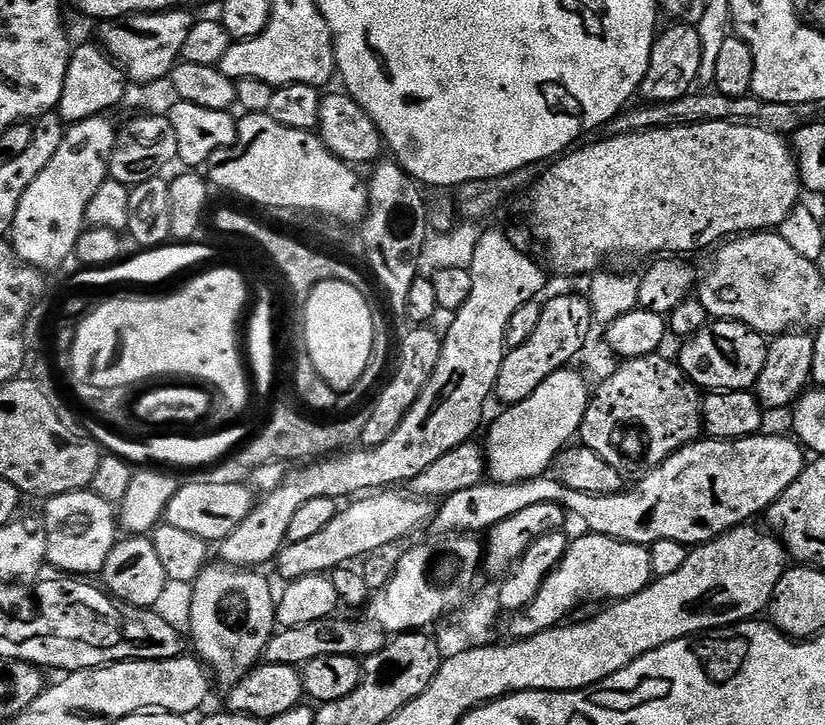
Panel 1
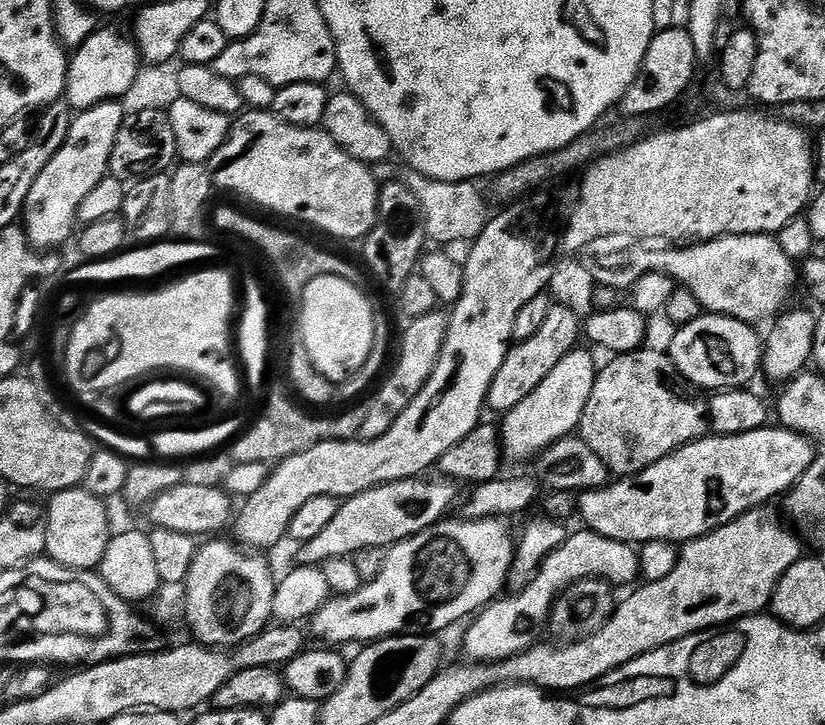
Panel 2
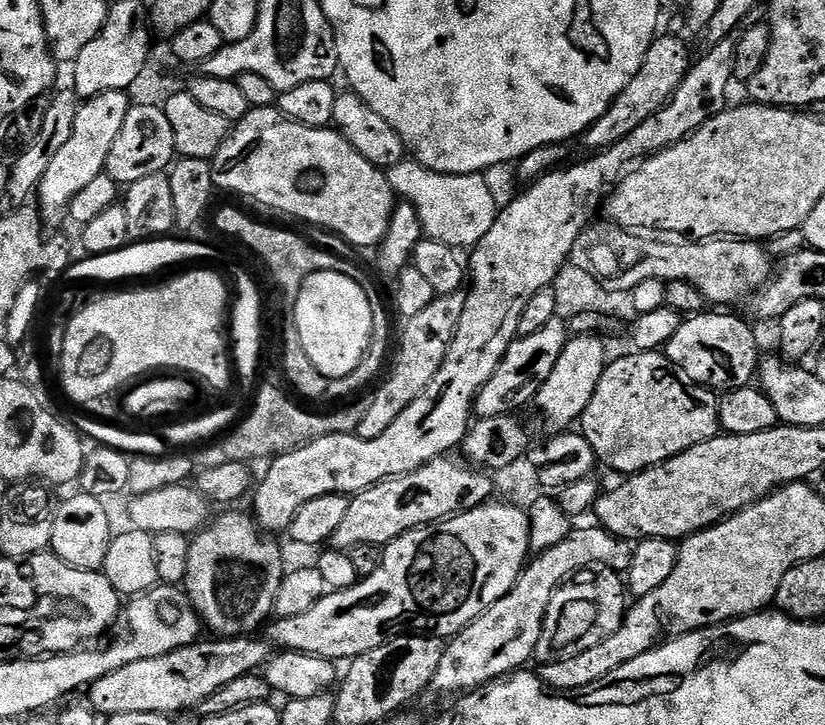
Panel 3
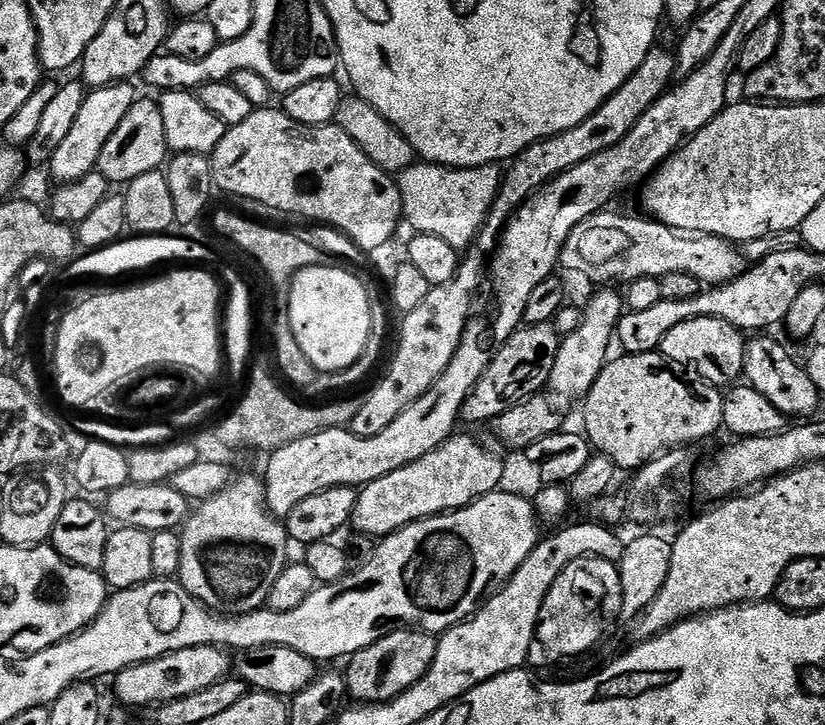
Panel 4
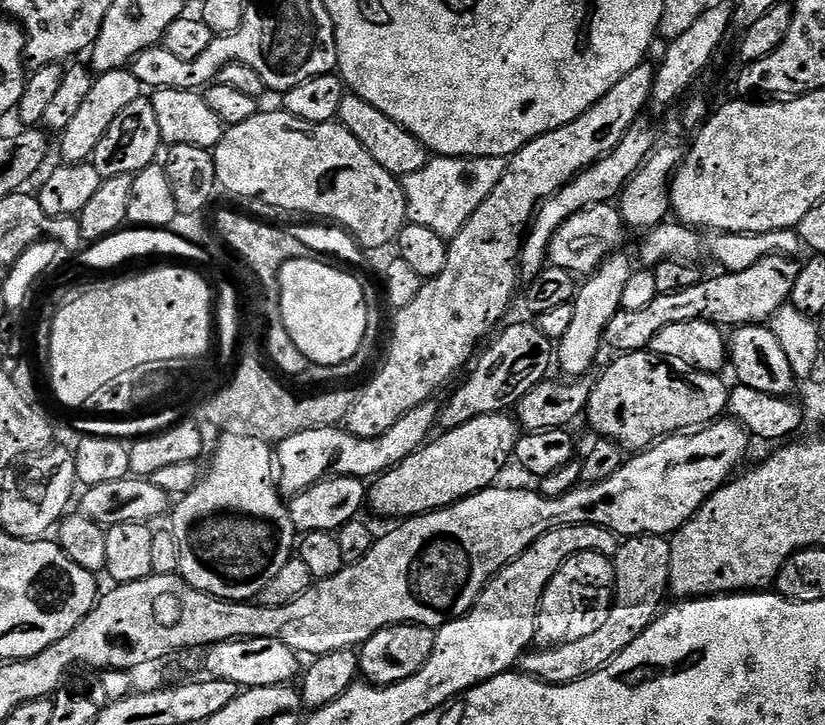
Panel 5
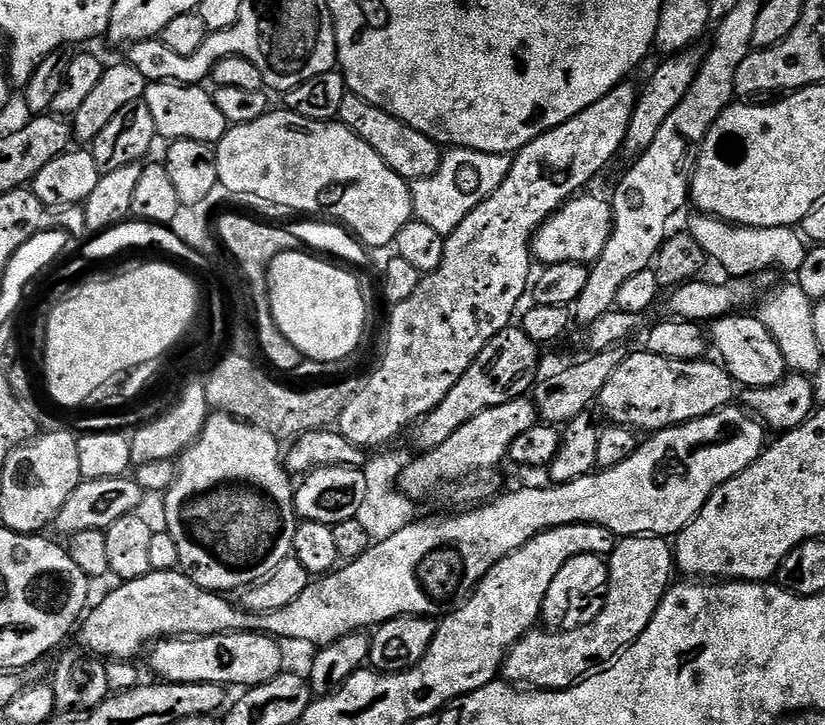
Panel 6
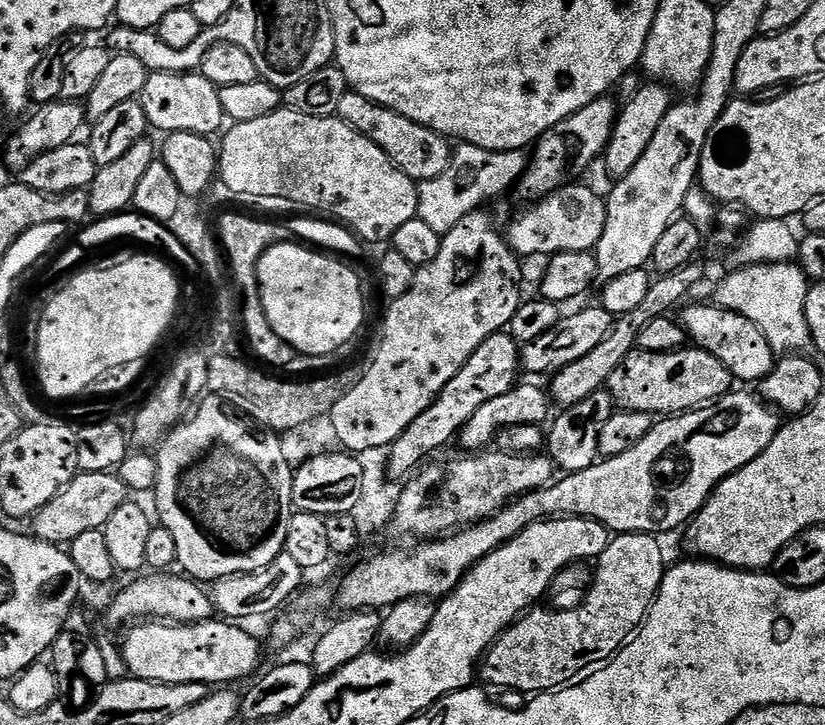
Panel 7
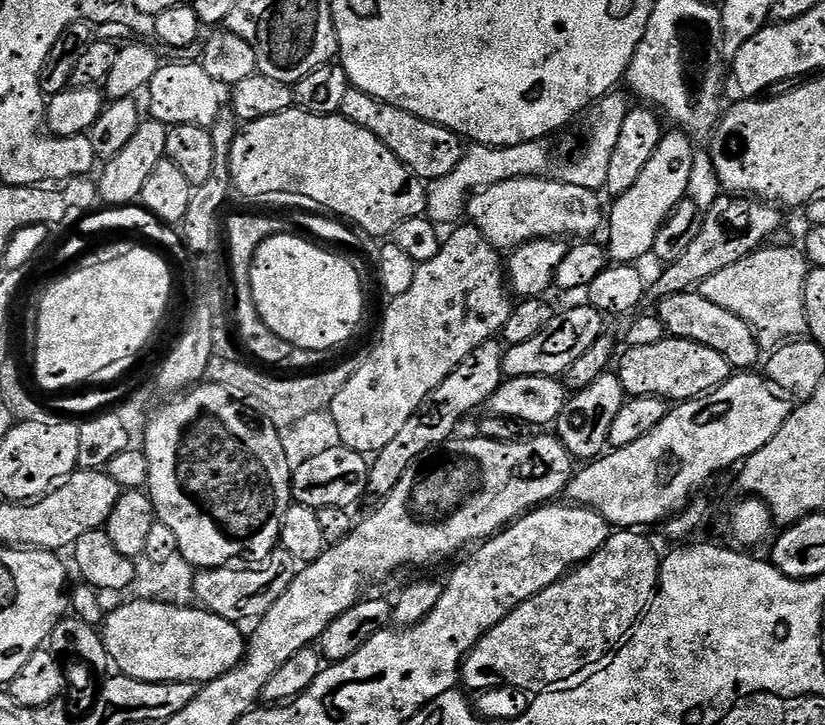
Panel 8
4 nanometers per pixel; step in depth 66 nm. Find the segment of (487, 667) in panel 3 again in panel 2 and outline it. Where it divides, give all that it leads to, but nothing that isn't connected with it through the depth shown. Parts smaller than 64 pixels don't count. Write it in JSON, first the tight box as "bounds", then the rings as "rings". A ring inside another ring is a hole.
{"bounds":[464,530,640,664],"rings":[[[589,530],[581,531],[573,531],[568,540],[562,542],[558,550],[554,550],[554,554],[546,557],[535,578],[521,592],[501,595],[467,625],[469,628],[464,636],[464,652],[469,656],[469,661],[497,664],[500,660],[531,648],[541,639],[540,631],[545,631],[557,598],[577,580],[595,578],[619,586],[640,576],[640,554],[633,545],[600,537],[598,533]]]}

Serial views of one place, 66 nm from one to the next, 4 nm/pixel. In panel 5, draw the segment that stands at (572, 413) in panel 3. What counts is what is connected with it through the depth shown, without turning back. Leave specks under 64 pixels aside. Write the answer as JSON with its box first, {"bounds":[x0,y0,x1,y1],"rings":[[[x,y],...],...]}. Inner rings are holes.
{"bounds":[554,254,634,378],"rings":[[[613,254],[587,277],[588,280],[579,285],[576,299],[572,301],[572,321],[570,330],[566,330],[564,337],[558,341],[554,352],[554,360],[565,377],[584,378],[589,375],[592,363],[596,360],[600,348],[605,347],[604,331],[614,318],[614,314],[621,312],[622,290],[626,290],[626,282],[630,282],[634,265],[621,254]]]}

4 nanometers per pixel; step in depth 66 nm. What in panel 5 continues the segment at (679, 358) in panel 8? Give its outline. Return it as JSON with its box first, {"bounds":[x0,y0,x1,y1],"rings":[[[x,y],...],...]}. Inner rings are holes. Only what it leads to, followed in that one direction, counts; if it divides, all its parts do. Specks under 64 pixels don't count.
{"bounds":[586,350,730,454],"rings":[[[645,350],[643,352],[626,352],[615,357],[616,361],[601,374],[600,377],[595,377],[592,385],[592,393],[588,399],[586,409],[586,421],[597,433],[597,437],[613,440],[615,444],[627,450],[629,453],[635,454],[644,451],[645,448],[651,448],[653,444],[661,441],[666,436],[675,436],[677,434],[687,433],[689,430],[699,430],[712,423],[713,420],[719,420],[727,413],[728,410],[728,394],[730,391],[729,385],[724,385],[724,376],[714,372],[699,372],[694,366],[690,366],[681,360],[668,360],[665,356],[659,356],[654,351]]]}

